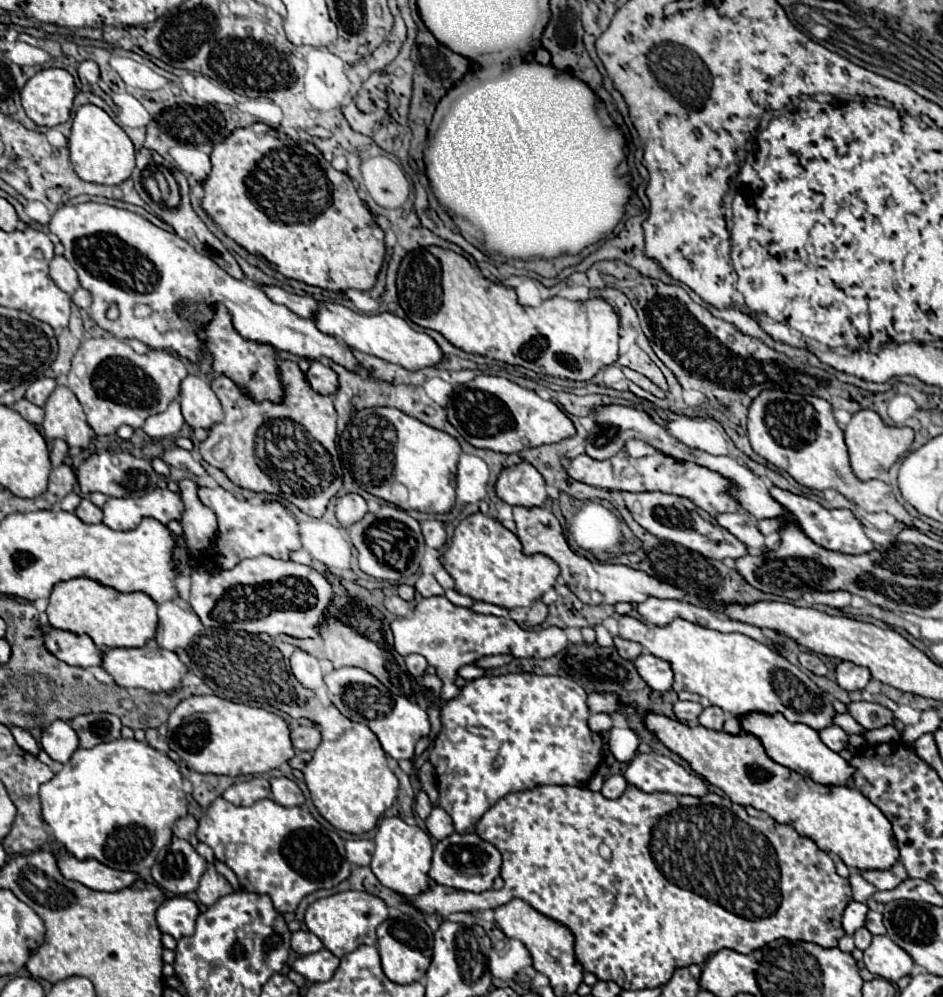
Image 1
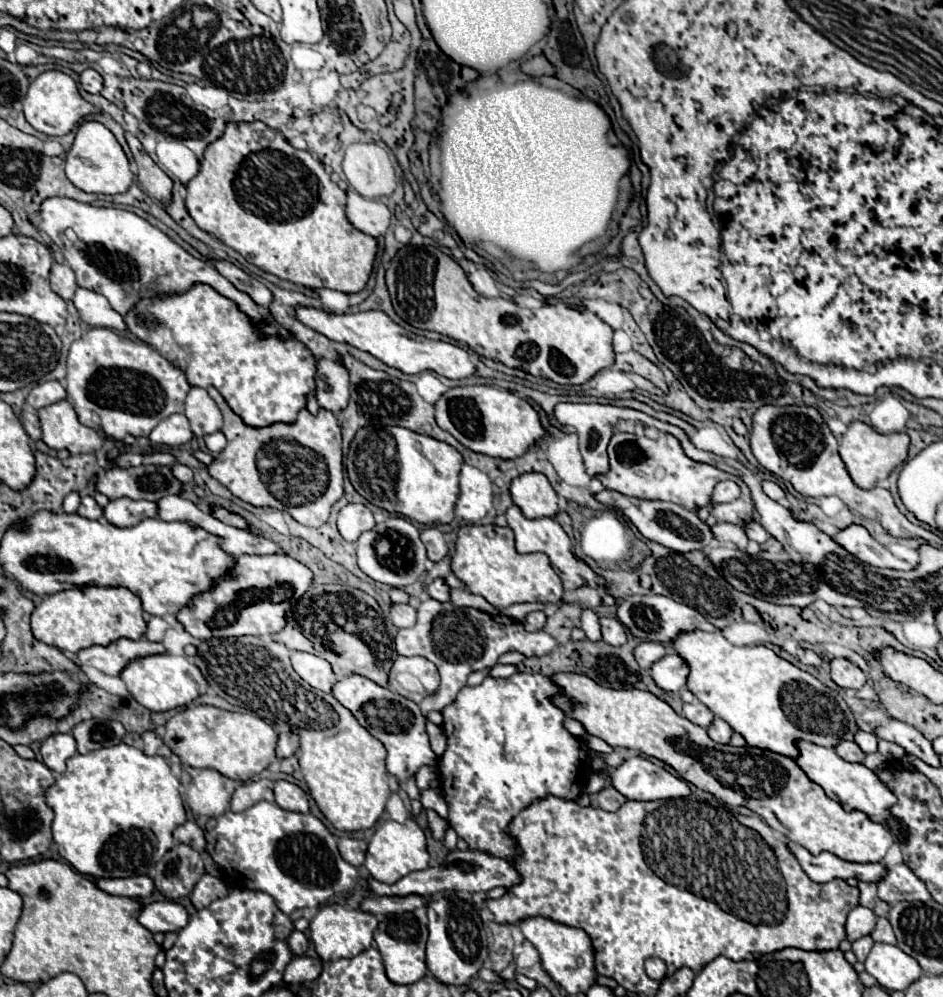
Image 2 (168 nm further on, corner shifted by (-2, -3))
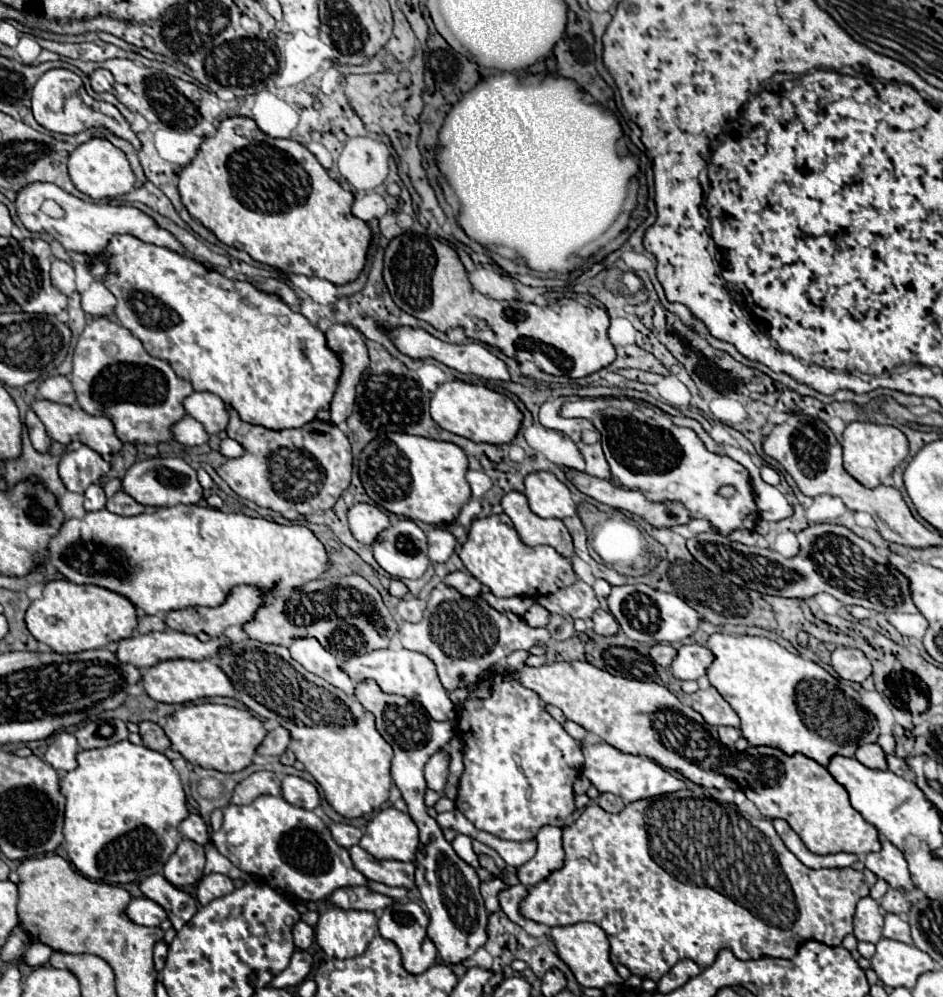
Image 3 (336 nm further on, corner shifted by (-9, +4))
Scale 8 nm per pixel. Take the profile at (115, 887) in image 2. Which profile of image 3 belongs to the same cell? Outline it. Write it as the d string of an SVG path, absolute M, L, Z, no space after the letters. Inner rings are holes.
M152 875L152 877L144 879L144 881L140 883L140 891L142 891L142 895L146 895L150 901L154 901L154 903L158 903L160 907L166 909L168 919L172 921L172 927L174 927L176 931L180 931L182 925L184 925L186 921L190 921L192 915L194 915L196 909L198 909L196 899L194 899L190 893L186 893L186 891L174 887L174 885L172 885L170 881L166 881L162 875ZM182 903L186 903L188 907L182 909Z

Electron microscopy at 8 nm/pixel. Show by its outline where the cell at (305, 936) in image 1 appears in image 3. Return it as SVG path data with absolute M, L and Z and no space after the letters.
M300 921L298 925L294 925L292 937L294 937L294 945L298 949L308 949L312 945L312 939L314 939L314 929L310 925L306 925L304 921Z

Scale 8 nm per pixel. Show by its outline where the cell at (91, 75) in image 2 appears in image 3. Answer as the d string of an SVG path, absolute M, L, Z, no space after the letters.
M96 69L94 71L94 75L90 77L90 85L92 85L92 89L96 91L96 93L102 93L102 91L110 91L112 87L110 87L110 71L106 71L106 69Z

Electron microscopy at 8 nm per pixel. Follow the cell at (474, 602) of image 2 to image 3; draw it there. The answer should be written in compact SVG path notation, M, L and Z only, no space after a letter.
M482 593L482 599L484 601L488 601L494 609L498 609L498 611L512 611L512 613L516 613L516 615L524 615L538 599L534 599L534 597L510 597L510 599L498 599L498 597L494 597L492 593Z

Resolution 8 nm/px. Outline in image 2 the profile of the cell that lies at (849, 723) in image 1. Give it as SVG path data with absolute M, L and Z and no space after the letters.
M857 730L855 732L855 744L863 750L863 752L877 752L877 736L869 734L869 732L863 732L863 730Z

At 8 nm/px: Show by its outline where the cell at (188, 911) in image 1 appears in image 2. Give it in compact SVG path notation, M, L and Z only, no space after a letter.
M163 900L163 902L147 904L139 916L139 922L151 932L167 934L167 932L183 930L183 926L187 926L189 922L189 914L185 906L181 906L179 902Z

